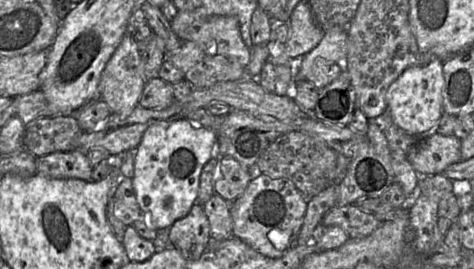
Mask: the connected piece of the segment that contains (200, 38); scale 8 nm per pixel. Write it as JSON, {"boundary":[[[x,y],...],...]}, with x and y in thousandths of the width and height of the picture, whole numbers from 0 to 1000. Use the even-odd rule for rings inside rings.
{"boundary":[[[496,59],[439,67],[397,130],[397,152],[414,156],[443,208],[489,212],[515,253],[527,230],[527,186],[513,156]]]}

